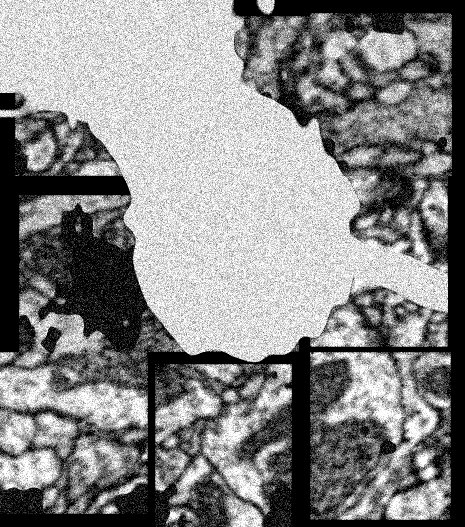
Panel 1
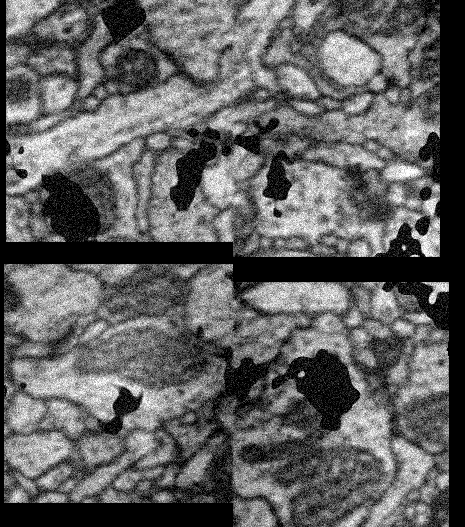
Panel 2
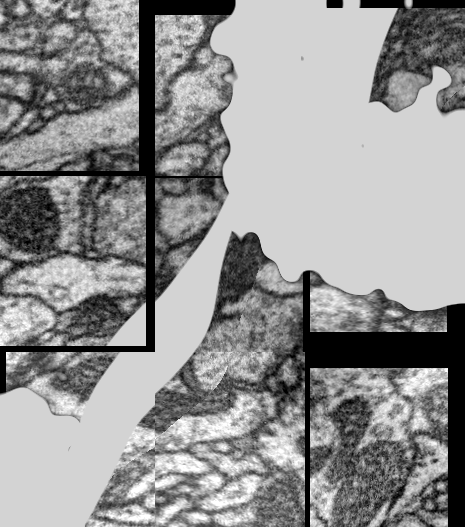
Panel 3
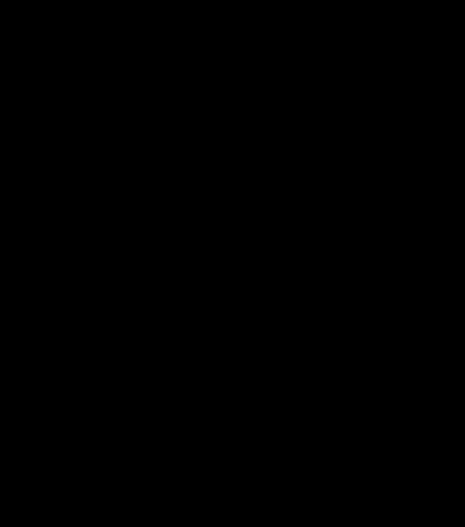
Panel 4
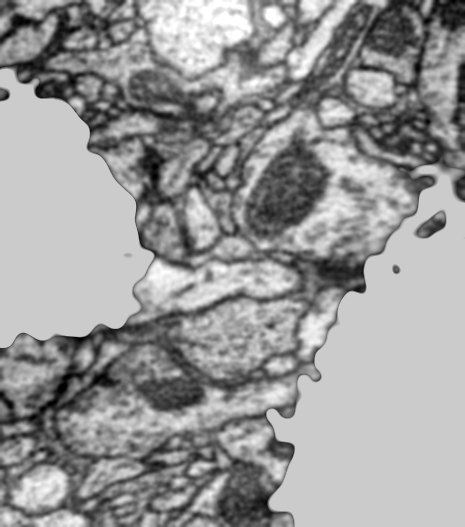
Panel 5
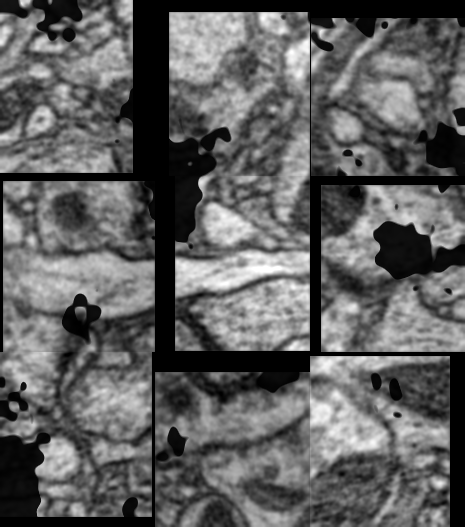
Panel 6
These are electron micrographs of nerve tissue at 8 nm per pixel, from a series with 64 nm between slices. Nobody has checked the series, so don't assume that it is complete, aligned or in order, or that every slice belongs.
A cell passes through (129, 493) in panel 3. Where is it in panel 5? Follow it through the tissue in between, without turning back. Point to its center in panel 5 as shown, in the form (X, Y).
(172, 458)

